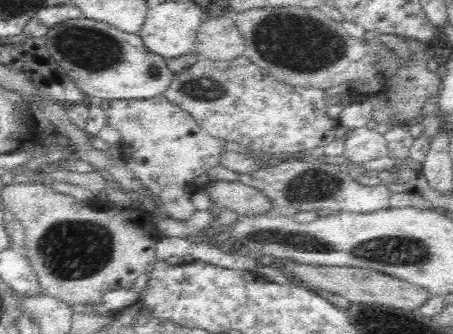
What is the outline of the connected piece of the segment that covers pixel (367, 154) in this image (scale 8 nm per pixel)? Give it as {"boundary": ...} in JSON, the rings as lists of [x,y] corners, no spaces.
{"boundary":[[[366,126],[350,130],[344,137],[343,156],[352,163],[364,165],[387,154],[385,136]]]}

